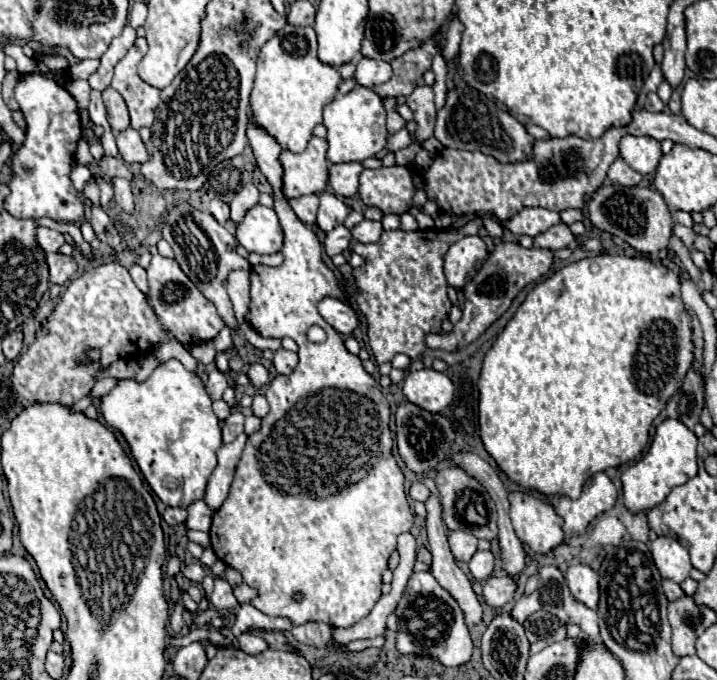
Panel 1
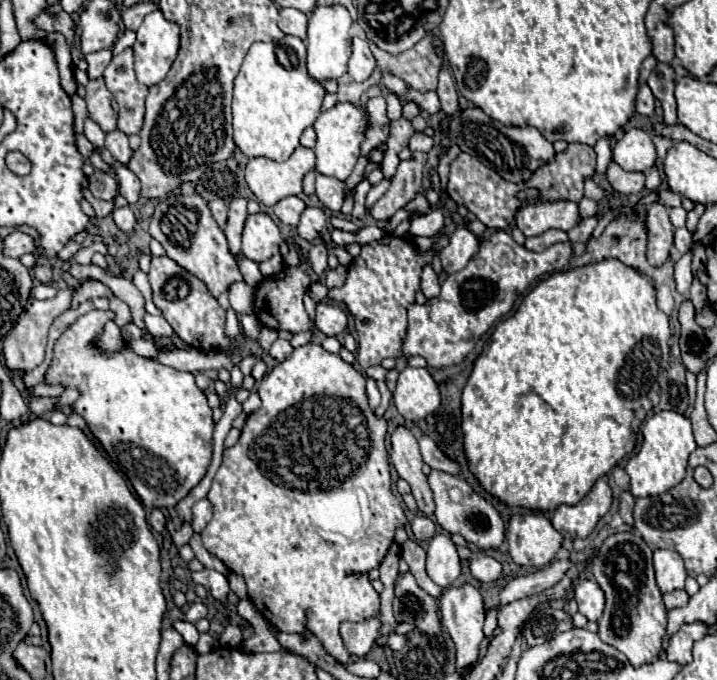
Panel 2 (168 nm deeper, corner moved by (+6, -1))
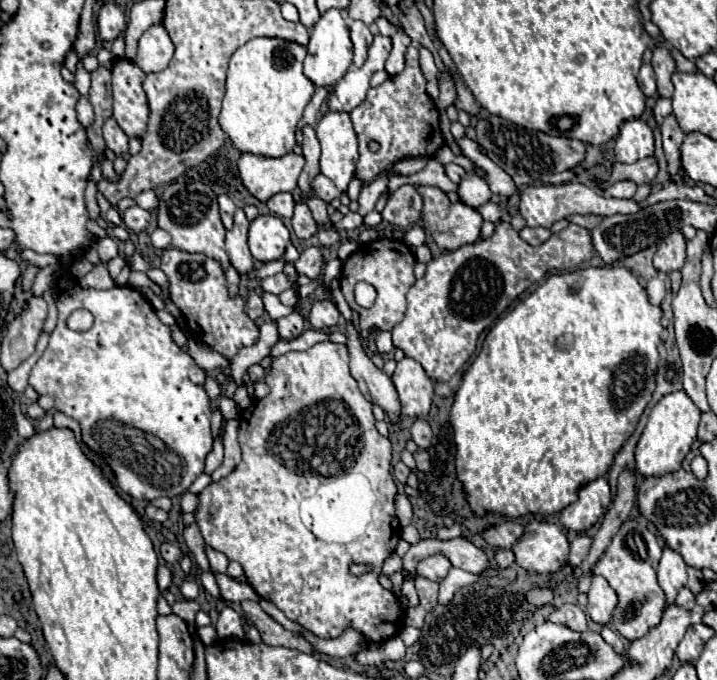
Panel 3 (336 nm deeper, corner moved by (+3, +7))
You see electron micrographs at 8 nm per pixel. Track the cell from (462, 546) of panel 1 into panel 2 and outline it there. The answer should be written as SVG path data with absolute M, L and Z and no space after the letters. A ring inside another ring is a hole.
M434 535L426 555L428 555L426 557L428 577L442 589L448 589L462 571L456 545L448 535Z

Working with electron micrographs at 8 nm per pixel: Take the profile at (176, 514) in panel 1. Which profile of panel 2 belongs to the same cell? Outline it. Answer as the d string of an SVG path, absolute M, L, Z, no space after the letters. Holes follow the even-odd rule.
M152 509L148 523L150 523L150 527L152 527L154 531L162 533L162 531L164 531L164 525L166 525L166 517L162 515L162 511L160 511L160 509Z

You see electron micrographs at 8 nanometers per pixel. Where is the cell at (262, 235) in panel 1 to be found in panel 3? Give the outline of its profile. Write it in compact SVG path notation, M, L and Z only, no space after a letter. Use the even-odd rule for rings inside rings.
M259 215L249 227L249 251L257 261L269 263L283 255L289 243L289 231L277 215Z

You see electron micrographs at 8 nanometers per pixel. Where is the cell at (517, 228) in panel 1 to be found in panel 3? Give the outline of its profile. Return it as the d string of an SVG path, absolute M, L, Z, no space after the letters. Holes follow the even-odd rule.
M577 181L561 183L561 185L533 185L525 187L521 191L521 217L529 227L551 227L555 221L565 219L569 215L615 215L615 213L635 213L639 209L639 203L631 199L605 199L599 195L599 191L589 189Z

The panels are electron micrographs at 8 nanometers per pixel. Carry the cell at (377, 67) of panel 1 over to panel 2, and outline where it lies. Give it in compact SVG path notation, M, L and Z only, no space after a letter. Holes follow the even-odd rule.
M354 37L354 49L352 49L352 57L348 61L348 73L354 81L364 81L372 75L372 71L376 69L376 59L368 47L368 41Z

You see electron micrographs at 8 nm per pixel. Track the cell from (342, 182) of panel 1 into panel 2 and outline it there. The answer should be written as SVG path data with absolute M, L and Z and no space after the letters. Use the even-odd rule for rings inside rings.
M316 175L316 195L326 209L340 211L344 203L344 183L326 175Z

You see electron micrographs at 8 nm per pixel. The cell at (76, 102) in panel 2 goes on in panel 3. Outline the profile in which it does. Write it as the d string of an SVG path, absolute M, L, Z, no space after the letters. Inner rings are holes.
M79 61L79 65L77 65L77 73L75 73L75 83L73 83L73 85L77 87L77 91L79 91L83 97L89 95L89 71L85 71L85 67L83 67L81 61Z

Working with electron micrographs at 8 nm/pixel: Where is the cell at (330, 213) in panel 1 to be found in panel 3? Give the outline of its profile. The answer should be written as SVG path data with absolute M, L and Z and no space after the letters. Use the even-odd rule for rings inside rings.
M297 203L295 205L295 215L293 215L293 231L299 239L309 239L317 233L317 223L309 211L309 207L305 203Z

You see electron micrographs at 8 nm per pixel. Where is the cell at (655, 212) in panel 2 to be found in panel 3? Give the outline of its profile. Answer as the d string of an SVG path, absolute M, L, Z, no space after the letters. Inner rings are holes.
M671 231L661 243L657 245L657 253L653 257L653 265L657 271L675 271L681 269L685 261L685 237L681 231Z

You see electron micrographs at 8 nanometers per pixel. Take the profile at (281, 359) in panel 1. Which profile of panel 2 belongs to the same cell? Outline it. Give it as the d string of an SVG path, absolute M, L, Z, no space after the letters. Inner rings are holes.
M276 339L276 341L272 343L272 347L270 347L270 355L272 355L276 361L284 361L290 353L292 353L292 345L290 345L290 341L286 341L286 339Z

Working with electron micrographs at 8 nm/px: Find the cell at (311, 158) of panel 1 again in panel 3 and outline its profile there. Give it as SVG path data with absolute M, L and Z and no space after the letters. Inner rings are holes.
M243 153L239 159L239 175L245 187L259 201L269 201L281 191L293 191L297 187L299 173L305 159L297 153L287 153L283 157L261 157L253 153Z

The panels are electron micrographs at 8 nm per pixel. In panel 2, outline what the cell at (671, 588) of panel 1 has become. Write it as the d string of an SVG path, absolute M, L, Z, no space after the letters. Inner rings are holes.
M672 591L672 593L666 593L664 595L664 605L668 609L674 609L674 607L684 607L688 603L688 593L686 591Z

